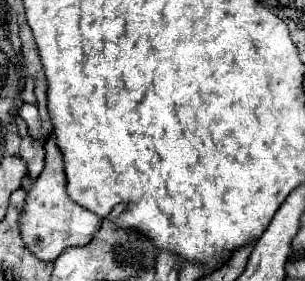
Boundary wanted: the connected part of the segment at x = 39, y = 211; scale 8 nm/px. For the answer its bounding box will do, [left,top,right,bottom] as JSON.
[20,134,102,262]

